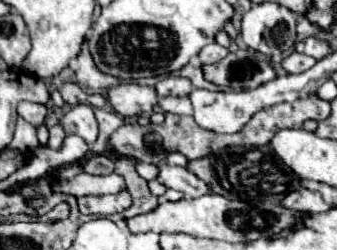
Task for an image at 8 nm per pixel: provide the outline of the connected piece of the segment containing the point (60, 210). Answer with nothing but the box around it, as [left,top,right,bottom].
[37,202,69,222]

